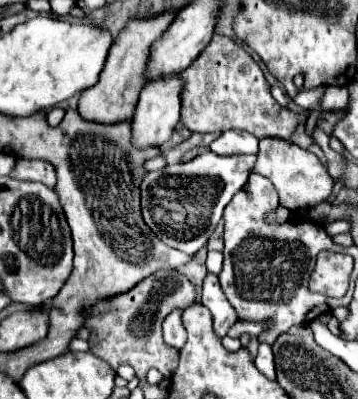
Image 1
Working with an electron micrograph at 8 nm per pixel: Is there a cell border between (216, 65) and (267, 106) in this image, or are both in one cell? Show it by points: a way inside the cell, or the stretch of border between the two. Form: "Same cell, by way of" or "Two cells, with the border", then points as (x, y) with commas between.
Same cell, by way of (213, 70), (220, 91)

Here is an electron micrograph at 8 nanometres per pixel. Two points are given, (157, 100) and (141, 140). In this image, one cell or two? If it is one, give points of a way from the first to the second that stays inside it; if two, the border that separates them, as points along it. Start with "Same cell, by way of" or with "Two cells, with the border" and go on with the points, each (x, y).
Same cell, by way of (154, 120)

